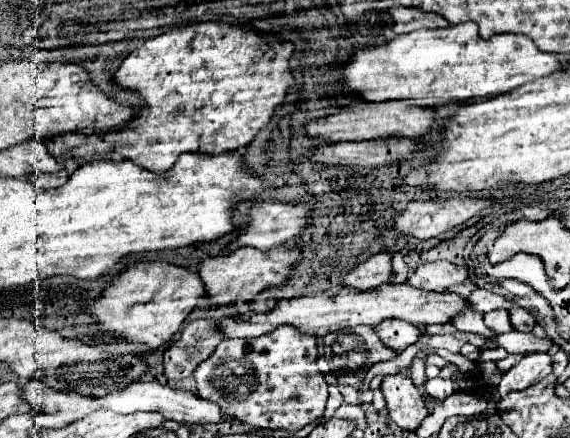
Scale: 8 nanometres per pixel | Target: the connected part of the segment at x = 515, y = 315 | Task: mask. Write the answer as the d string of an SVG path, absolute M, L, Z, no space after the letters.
M513 306L509 310L509 320L511 320L511 326L515 330L519 330L519 332L531 332L533 326L535 326L535 318L527 310L523 310L519 306Z

